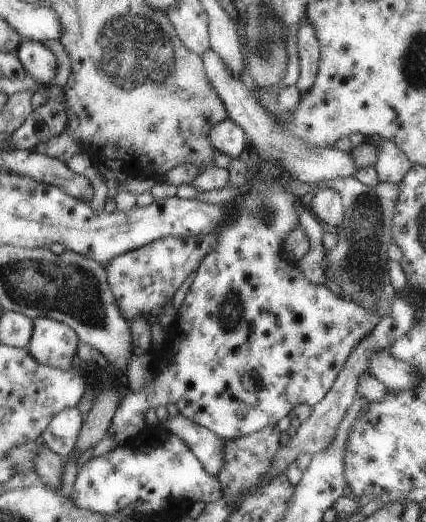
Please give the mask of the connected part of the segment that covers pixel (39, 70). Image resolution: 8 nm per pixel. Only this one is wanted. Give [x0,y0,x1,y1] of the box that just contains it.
[16,40,58,85]

